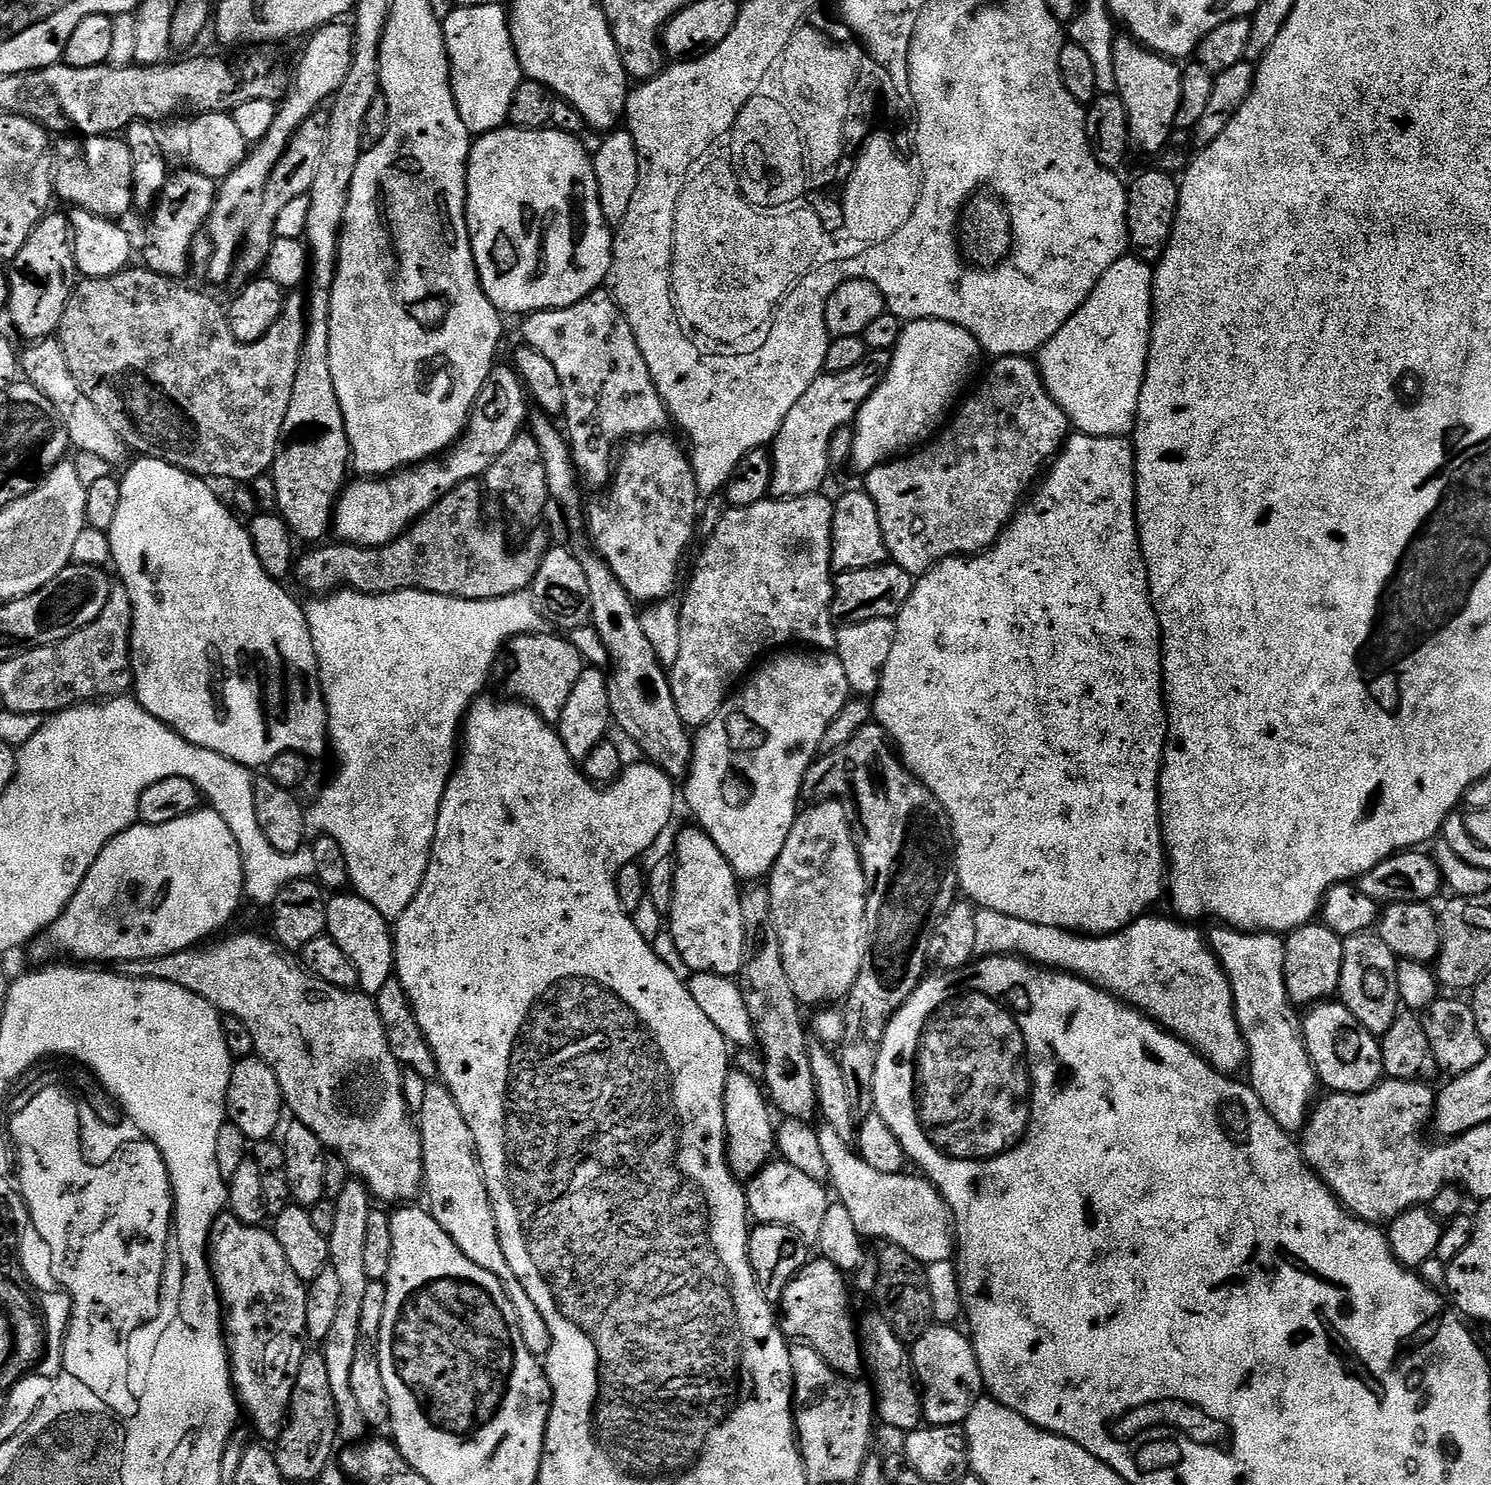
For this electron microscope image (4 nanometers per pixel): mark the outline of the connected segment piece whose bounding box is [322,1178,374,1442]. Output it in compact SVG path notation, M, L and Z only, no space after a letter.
M349 1179L349 1184L334 1196L338 1214L334 1221L334 1234L328 1238L328 1258L334 1274L338 1274L338 1283L342 1286L342 1303L338 1305L338 1315L330 1334L322 1341L322 1351L326 1358L326 1370L330 1377L330 1394L334 1394L338 1436L344 1442L360 1442L365 1439L366 1425L362 1410L354 1399L351 1384L351 1372L354 1366L354 1354L358 1354L358 1326L362 1326L362 1302L366 1295L366 1286L370 1283L366 1274L365 1247L366 1225L374 1211L374 1197L360 1180Z

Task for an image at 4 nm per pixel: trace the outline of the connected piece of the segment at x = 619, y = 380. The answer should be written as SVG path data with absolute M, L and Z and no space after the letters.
M597 290L574 306L566 306L553 312L533 312L523 317L523 343L527 345L527 347L538 350L538 354L545 356L545 358L554 365L554 370L558 373L558 379L562 381L562 390L566 394L566 406L564 407L563 419L565 421L568 420L568 428L566 424L566 435L569 444L572 445L572 457L576 463L576 471L580 473L583 483L587 485L587 487L589 484L592 488L600 488L603 484L605 487L614 475L614 452L612 456L612 444L618 443L617 445L619 445L621 442L628 442L633 438L663 433L665 429L667 429L664 427L670 424L668 405L665 404L663 398L658 394L658 390L654 386L654 378L650 378L650 366L646 366L646 358L642 358L642 350L638 350L638 338L634 338L634 330L630 330L630 322L626 322L626 318L622 314L622 310L616 305L615 299L608 294L603 296L602 293L603 291Z

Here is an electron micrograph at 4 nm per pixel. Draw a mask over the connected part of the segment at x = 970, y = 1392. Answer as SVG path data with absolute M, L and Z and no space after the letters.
M933 1326L923 1332L910 1348L912 1371L924 1405L924 1420L933 1428L963 1425L985 1391L972 1341L958 1329L956 1326Z

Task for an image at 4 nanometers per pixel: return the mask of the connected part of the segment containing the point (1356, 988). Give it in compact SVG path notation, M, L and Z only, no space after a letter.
M1363 932L1344 940L1344 961L1342 962L1342 978L1338 993L1339 1003L1346 1005L1350 1014L1354 1014L1354 1018L1358 1018L1358 1022L1362 1026L1366 1026L1366 1030L1370 1030L1372 1035L1377 1038L1382 1038L1386 1034L1386 1030L1390 1030L1390 1026L1394 1026L1394 1022L1402 1015L1402 1005L1398 994L1397 963L1398 957L1392 953L1390 946L1386 946L1386 942L1382 942L1379 934Z

